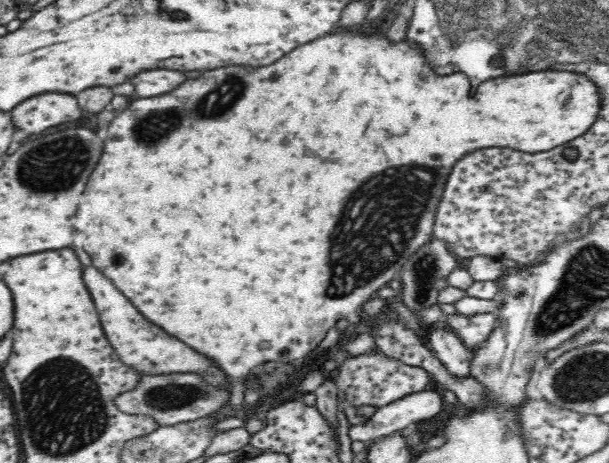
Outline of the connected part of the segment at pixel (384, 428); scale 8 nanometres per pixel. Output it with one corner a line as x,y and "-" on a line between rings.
429,388
395,400
379,407
375,416
365,426
353,426
349,429
351,442
373,442
388,435
403,431
410,424
419,424
437,416
443,409
441,395

